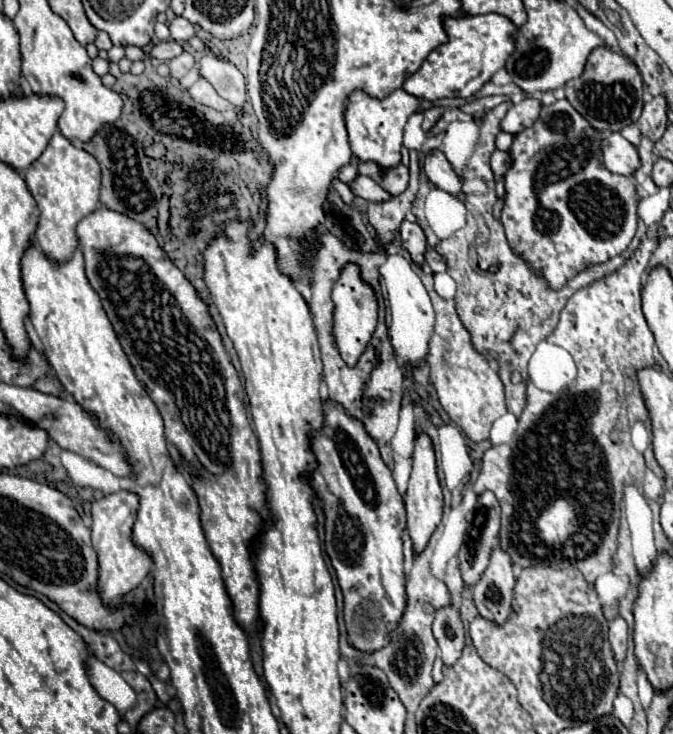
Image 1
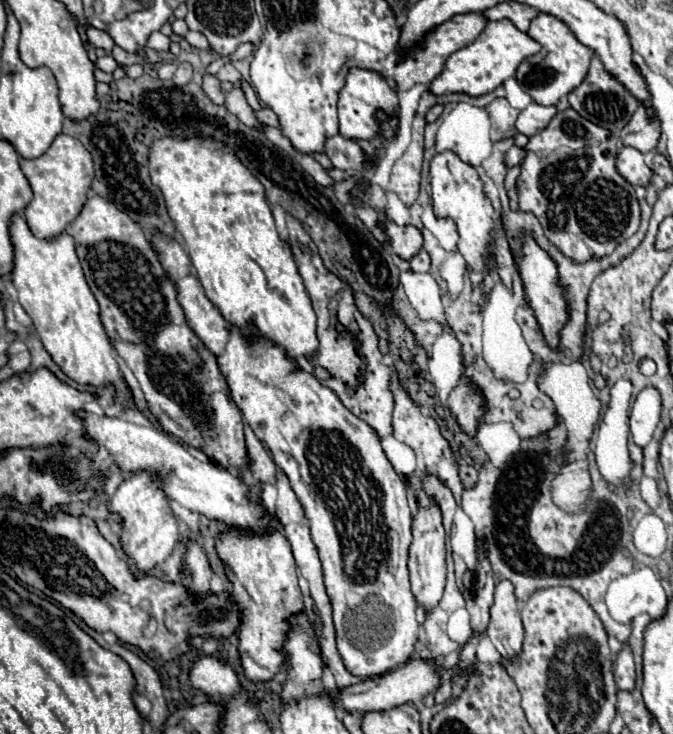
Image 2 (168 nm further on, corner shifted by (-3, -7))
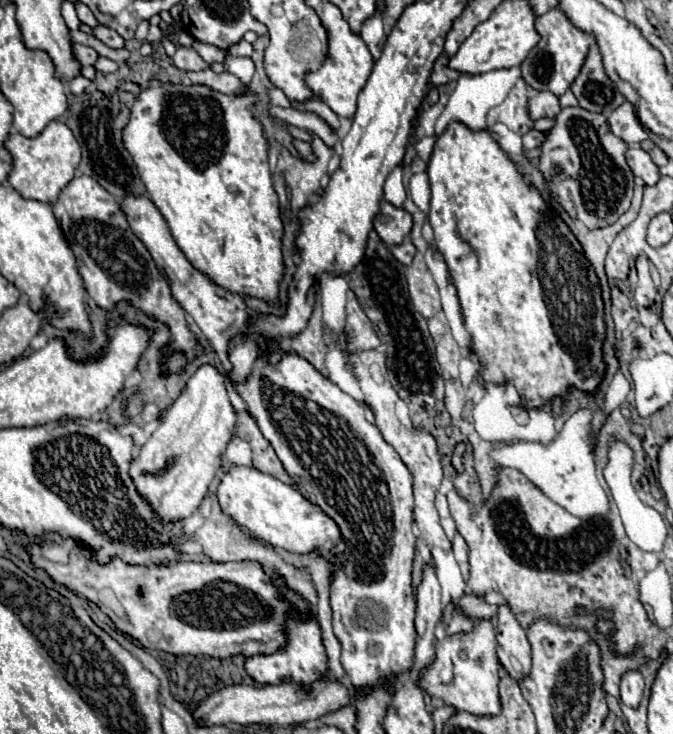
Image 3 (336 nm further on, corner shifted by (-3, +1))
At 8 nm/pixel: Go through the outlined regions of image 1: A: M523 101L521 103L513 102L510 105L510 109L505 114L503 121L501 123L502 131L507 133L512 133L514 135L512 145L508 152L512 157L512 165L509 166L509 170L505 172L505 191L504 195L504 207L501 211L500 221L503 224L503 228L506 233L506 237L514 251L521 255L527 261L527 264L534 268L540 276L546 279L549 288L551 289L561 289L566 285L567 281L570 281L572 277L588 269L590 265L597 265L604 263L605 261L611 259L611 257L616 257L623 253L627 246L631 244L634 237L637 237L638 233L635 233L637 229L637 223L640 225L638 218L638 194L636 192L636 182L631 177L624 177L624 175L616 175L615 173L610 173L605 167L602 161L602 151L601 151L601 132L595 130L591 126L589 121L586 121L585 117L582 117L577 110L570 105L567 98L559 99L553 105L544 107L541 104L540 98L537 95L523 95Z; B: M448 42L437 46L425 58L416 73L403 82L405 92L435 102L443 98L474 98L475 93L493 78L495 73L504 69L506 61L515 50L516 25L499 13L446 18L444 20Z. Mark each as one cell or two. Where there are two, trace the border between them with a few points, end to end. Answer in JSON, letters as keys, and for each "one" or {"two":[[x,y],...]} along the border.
{"A":{"two":[[542,106],[534,123],[522,129],[514,136]]},"B":"one"}

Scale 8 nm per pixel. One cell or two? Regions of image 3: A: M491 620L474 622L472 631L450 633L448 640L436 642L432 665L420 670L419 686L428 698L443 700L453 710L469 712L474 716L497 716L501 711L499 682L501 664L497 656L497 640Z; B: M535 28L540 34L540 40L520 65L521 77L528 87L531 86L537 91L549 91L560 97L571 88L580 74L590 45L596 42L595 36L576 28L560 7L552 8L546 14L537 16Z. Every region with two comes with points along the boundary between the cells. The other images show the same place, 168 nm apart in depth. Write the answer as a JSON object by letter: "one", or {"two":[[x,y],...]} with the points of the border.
{"A":"one","B":"one"}

